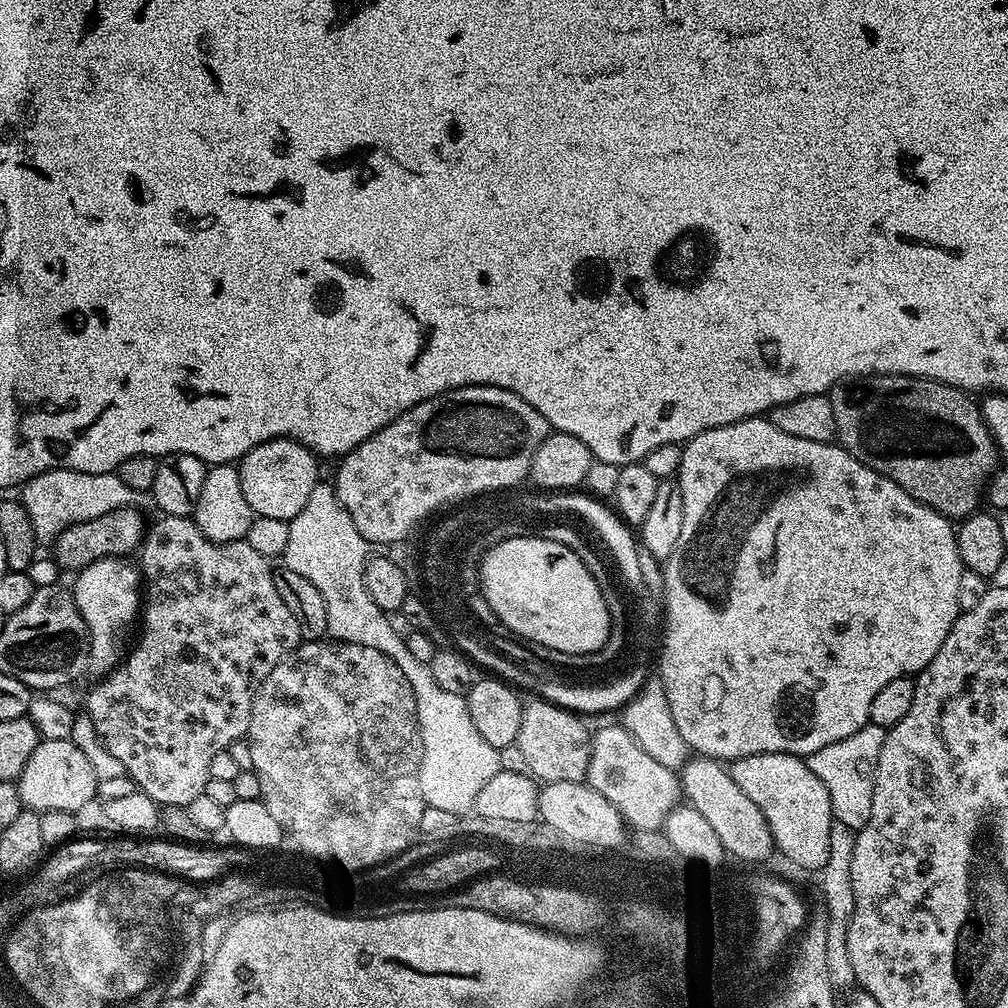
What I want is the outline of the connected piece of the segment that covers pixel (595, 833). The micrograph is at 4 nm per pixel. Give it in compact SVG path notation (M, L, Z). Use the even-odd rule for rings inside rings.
M552 780L548 785L545 783L540 789L539 819L551 821L561 831L572 833L572 836L577 836L580 840L608 844L616 849L626 840L626 821L620 811L609 800L602 798L598 790L578 780Z

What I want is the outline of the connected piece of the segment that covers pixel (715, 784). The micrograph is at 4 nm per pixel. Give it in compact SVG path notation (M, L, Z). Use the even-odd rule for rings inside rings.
M699 754L691 758L693 760L686 761L684 769L679 769L678 772L683 799L694 810L698 810L698 814L702 814L706 822L710 822L711 829L714 834L718 834L719 841L731 857L736 856L746 862L764 861L774 848L769 840L768 824L759 815L757 807L738 788L721 761Z

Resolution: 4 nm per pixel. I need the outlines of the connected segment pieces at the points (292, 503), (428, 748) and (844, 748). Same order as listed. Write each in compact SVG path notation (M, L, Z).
M271 440L251 448L239 461L238 471L242 482L242 495L250 502L256 516L290 521L302 514L302 506L310 502L310 494L321 479L316 453L297 440Z
M434 690L424 692L422 702L424 710L419 722L424 752L420 784L423 786L424 803L447 813L467 815L475 807L477 796L486 782L500 770L501 755L479 734L463 695Z
M867 723L850 738L842 738L842 742L830 742L830 746L822 746L822 750L814 750L806 758L808 769L826 786L830 794L832 807L831 819L846 822L847 826L859 830L870 822L870 802L874 798L874 770L878 766L878 754L882 750L885 729L877 724Z

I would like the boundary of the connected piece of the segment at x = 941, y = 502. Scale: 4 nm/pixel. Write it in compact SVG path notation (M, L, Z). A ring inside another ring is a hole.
M857 376L851 382L835 384L827 393L834 406L836 440L858 462L888 476L906 494L921 500L935 512L949 518L963 518L977 511L989 477L997 471L998 449L984 422L981 409L971 395L918 376Z

